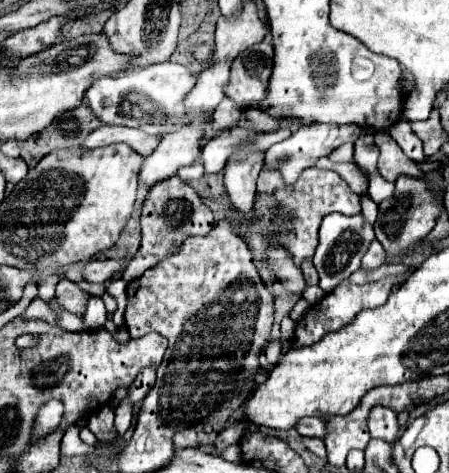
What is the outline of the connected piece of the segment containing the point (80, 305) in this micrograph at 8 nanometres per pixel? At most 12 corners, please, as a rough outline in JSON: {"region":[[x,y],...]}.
{"region":[[60,279],[56,299],[74,315],[84,315],[90,293]]}

